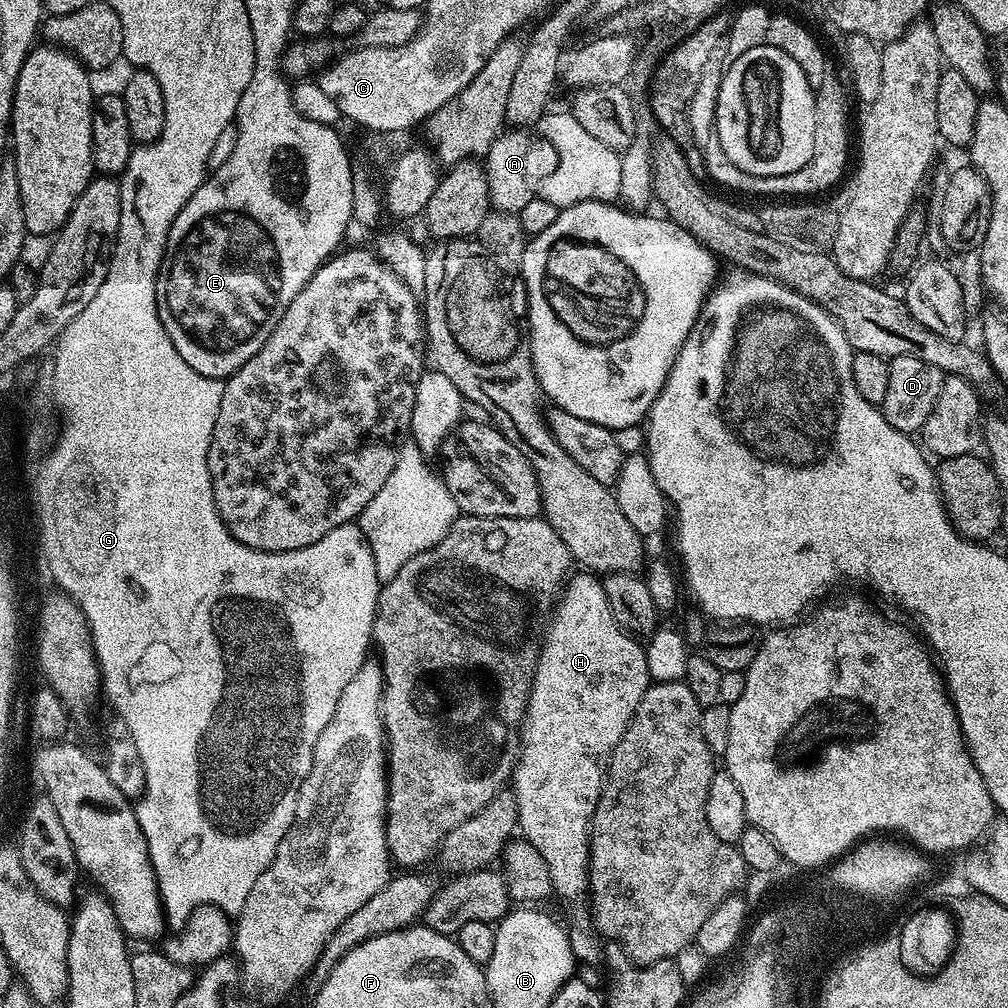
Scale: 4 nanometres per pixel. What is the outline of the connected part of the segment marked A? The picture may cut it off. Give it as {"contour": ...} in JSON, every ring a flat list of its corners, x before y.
{"contour":[[504,130,490,146,482,163,488,179,488,193,492,199,492,208,497,212,519,214,522,206,526,206,526,202,530,202,537,196,544,180,550,178,550,174,554,174,558,166,558,154,548,140,531,131]]}

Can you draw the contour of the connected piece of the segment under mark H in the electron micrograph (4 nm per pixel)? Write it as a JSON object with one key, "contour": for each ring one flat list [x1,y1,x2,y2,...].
{"contour":[[573,575,563,585,562,595,542,636,528,709,524,711,522,747,518,752,511,783,518,802,519,831,523,839,534,846,538,854,542,854,542,862,546,862,550,870,553,893,568,903,567,923,570,927,567,933,570,950,577,961,584,965,600,964,602,960,602,937,594,927,594,916,589,905,580,901,590,892,588,842,592,835,592,819,604,789,608,763,612,760,626,726,632,720,642,694,648,689,650,677,648,653,639,639,627,634,615,621,603,583,595,575,580,575,584,576]]}

